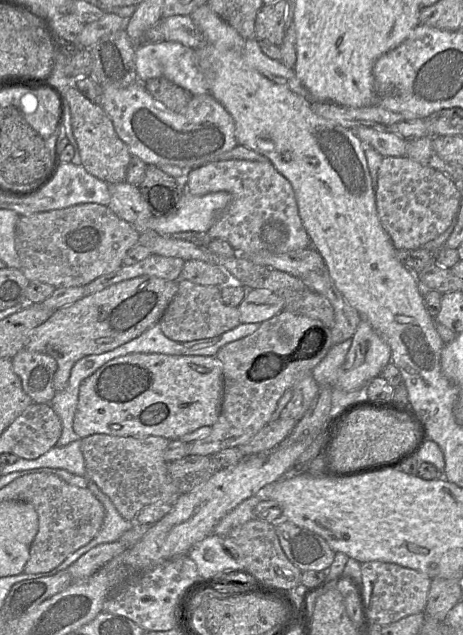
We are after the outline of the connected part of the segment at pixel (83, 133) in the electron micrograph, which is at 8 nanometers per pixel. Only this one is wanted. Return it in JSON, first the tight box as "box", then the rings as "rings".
{"box":[63,84,131,184],"rings":[[[71,84],[63,89],[71,115],[72,132],[81,157],[81,165],[96,178],[108,184],[125,181],[131,154],[117,135],[113,123],[100,104],[91,102]]]}

